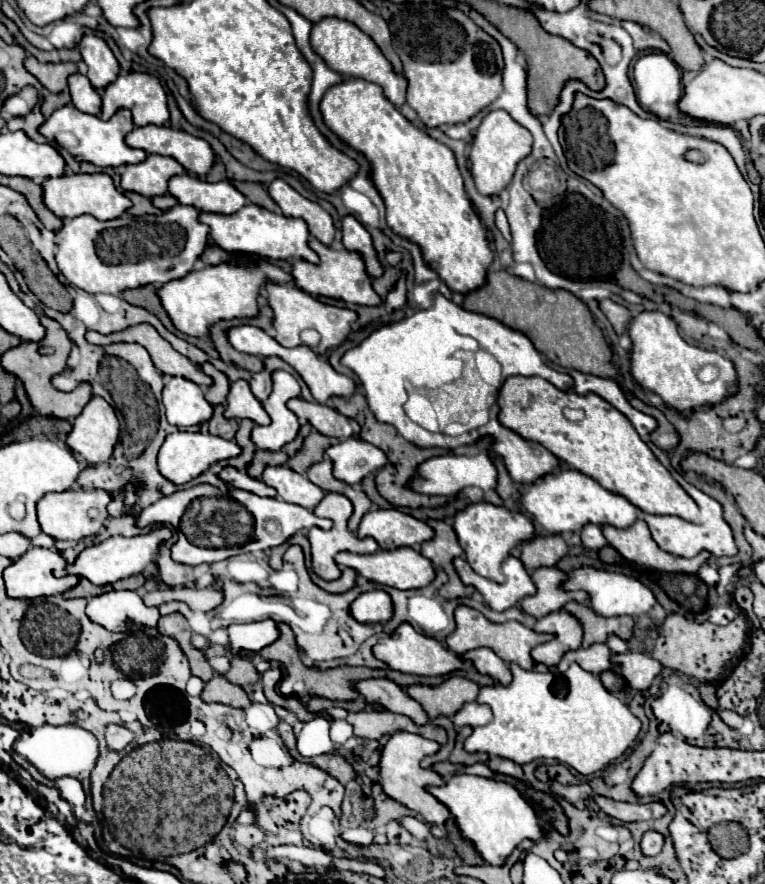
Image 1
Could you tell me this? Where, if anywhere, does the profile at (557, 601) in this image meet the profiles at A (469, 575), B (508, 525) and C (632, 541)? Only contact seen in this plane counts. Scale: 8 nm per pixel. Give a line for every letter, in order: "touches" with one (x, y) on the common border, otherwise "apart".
A: touches (532, 593)
B: apart
C: apart

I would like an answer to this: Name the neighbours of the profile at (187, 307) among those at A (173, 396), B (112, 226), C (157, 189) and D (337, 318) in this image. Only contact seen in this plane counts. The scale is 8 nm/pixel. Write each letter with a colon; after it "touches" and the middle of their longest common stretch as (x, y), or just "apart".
A: apart
B: touches (177, 279)
C: apart
D: touches (276, 282)

